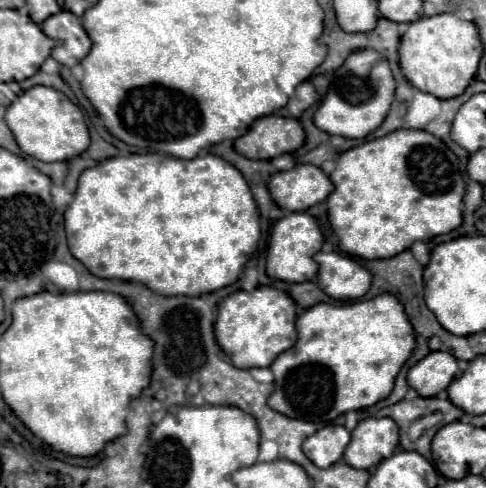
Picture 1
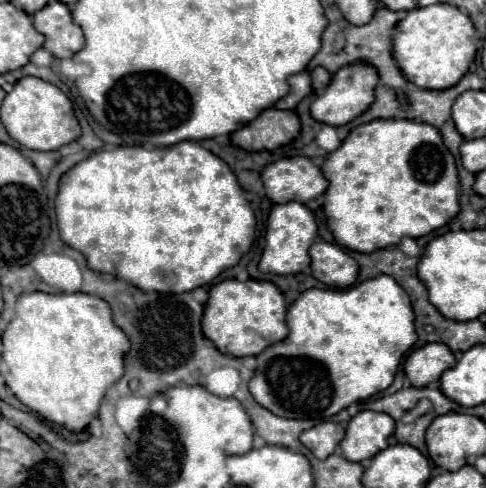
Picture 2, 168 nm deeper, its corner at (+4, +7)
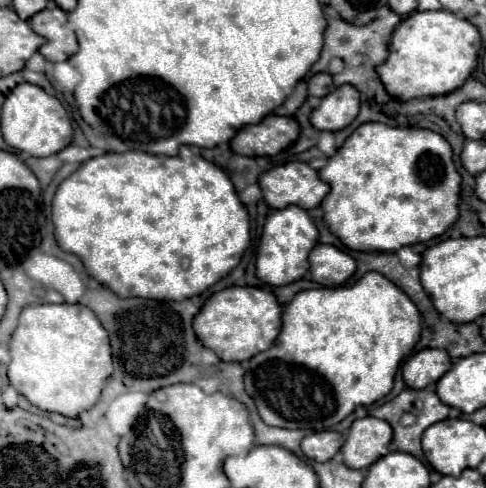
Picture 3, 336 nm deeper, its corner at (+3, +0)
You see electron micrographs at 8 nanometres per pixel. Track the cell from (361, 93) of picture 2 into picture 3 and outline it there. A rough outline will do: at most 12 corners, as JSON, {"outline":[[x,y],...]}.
{"outline":[[341,85],[311,113],[319,131],[341,131],[359,113],[359,91]]}

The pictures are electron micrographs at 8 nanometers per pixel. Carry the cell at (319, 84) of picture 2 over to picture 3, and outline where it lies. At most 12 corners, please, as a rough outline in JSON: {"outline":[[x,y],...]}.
{"outline":[[317,73],[309,81],[309,95],[325,97],[333,91],[329,73]]}

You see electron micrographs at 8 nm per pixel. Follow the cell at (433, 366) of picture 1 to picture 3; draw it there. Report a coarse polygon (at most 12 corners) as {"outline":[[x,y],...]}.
{"outline":[[421,349],[401,371],[407,387],[423,389],[451,367],[445,349]]}

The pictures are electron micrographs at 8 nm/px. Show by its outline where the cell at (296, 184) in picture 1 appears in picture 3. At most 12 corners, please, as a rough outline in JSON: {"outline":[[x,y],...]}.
{"outline":[[303,161],[261,173],[263,199],[315,209],[329,185]]}

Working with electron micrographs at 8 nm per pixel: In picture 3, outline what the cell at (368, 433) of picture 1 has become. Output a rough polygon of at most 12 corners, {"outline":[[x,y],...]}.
{"outline":[[371,415],[355,419],[343,463],[367,469],[389,453],[393,431]]}

